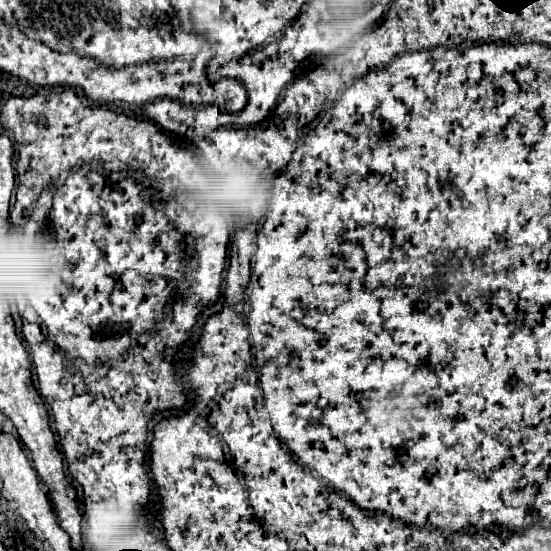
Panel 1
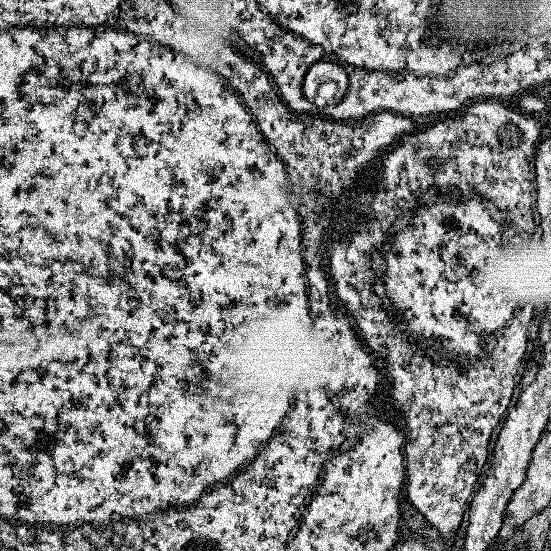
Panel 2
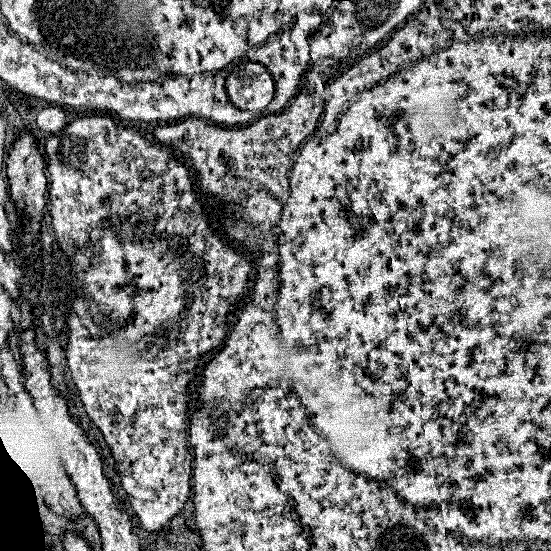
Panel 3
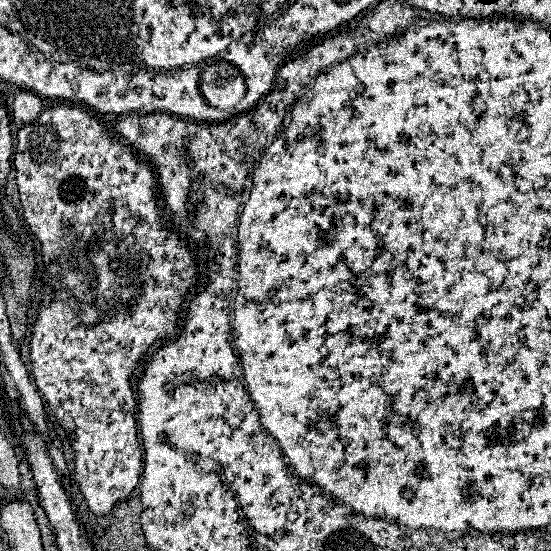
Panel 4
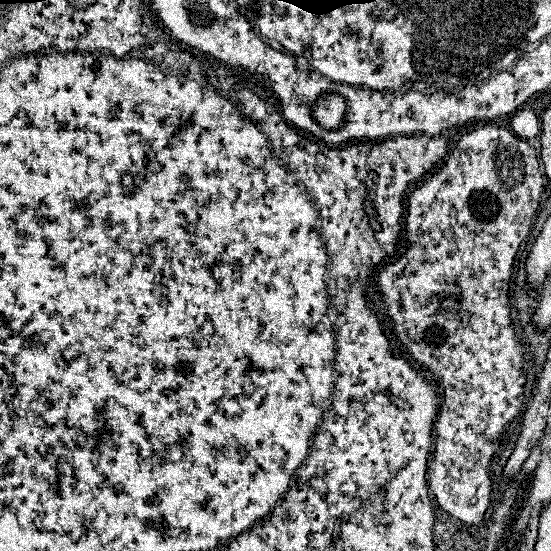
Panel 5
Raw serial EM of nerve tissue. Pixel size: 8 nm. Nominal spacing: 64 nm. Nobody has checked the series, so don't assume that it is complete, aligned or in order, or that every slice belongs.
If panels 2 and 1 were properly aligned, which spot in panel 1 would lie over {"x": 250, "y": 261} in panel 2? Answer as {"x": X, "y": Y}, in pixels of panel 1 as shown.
{"x": 302, "y": 273}

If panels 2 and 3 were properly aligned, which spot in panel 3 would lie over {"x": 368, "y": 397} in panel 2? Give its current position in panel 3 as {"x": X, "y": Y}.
{"x": 227, "y": 401}

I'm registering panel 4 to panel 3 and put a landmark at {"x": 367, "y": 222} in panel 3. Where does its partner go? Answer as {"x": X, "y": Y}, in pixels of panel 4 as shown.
{"x": 332, "y": 227}

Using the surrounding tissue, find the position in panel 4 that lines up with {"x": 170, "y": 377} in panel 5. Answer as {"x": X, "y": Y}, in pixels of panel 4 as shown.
{"x": 393, "y": 343}

